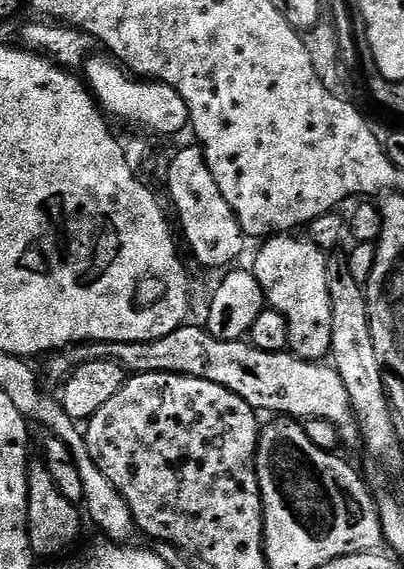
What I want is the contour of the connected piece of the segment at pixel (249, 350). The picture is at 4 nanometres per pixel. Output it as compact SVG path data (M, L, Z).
M186 323L162 339L122 343L121 341L85 341L47 358L48 373L52 377L67 378L76 366L87 361L113 361L129 374L138 373L181 373L198 379L210 379L234 391L238 399L246 399L250 407L261 414L279 415L284 419L328 421L346 446L358 445L360 425L350 401L342 375L331 364L304 361L291 351L271 353L254 347L247 340L223 341L214 339L203 324Z

